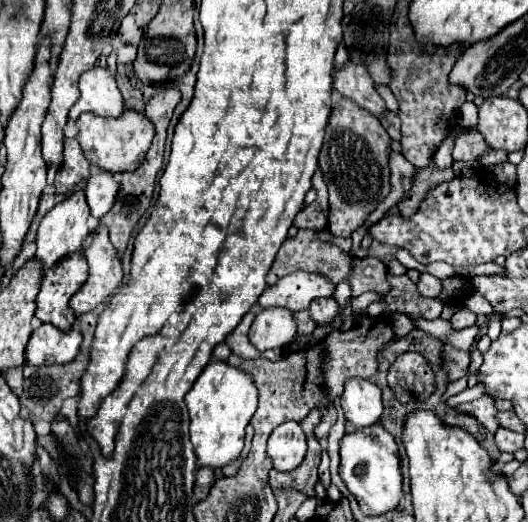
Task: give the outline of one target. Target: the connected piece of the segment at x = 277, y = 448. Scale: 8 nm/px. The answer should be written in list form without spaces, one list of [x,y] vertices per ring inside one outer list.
[[[283,422],[269,436],[267,454],[273,460],[273,466],[281,472],[295,470],[305,458],[305,434],[297,422]]]

